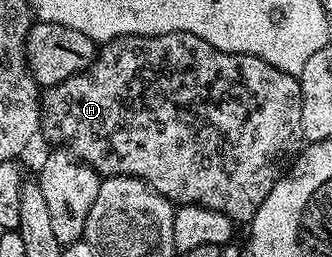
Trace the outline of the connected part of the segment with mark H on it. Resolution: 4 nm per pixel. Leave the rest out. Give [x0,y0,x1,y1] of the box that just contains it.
[41,32,305,222]

